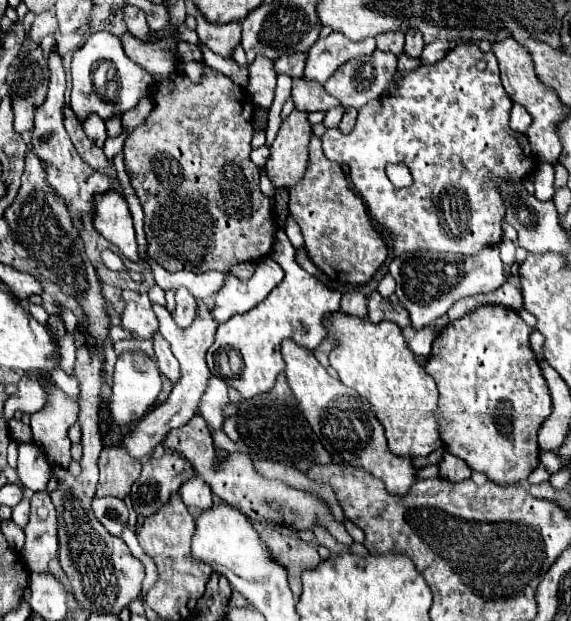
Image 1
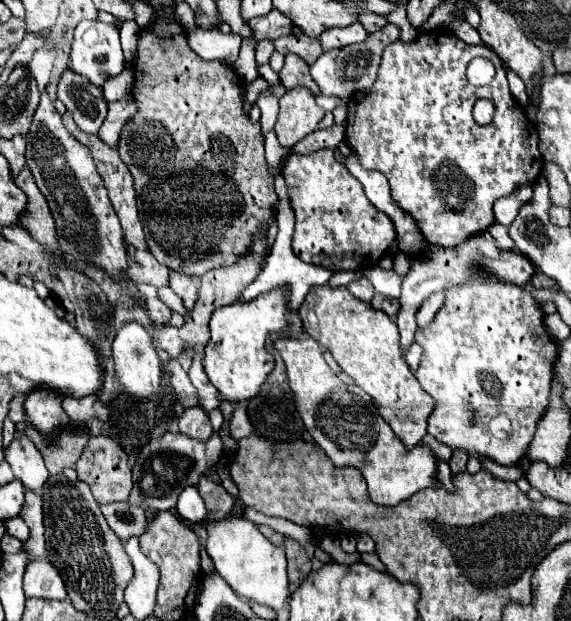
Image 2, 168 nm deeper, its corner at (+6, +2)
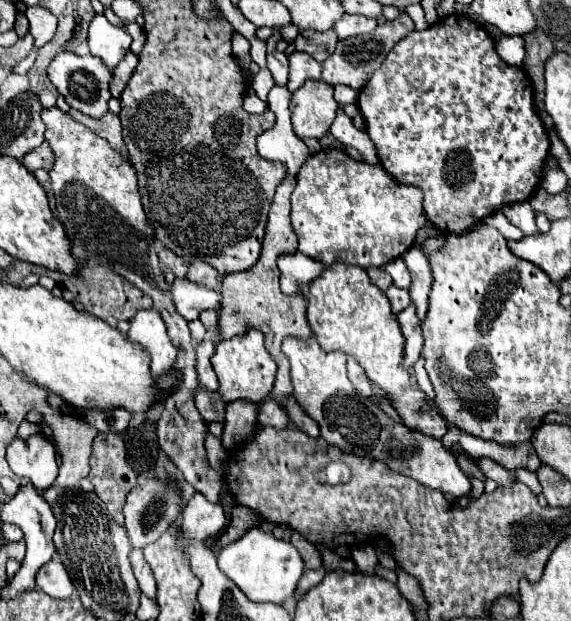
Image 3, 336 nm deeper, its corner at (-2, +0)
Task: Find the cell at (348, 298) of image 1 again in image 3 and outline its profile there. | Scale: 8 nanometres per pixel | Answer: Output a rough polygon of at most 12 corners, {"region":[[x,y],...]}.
{"region":[[368,268],[368,276],[382,292],[392,284],[384,268]]}

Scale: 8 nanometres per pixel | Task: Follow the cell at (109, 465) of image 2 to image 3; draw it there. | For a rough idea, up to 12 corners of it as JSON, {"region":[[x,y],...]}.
{"region":[[98,434],[90,482],[118,524],[136,486],[124,440]]}

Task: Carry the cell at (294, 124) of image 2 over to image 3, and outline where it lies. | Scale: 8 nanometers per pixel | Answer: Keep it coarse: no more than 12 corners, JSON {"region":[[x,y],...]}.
{"region":[[306,80],[290,100],[296,136],[322,138],[338,102],[334,88]]}

